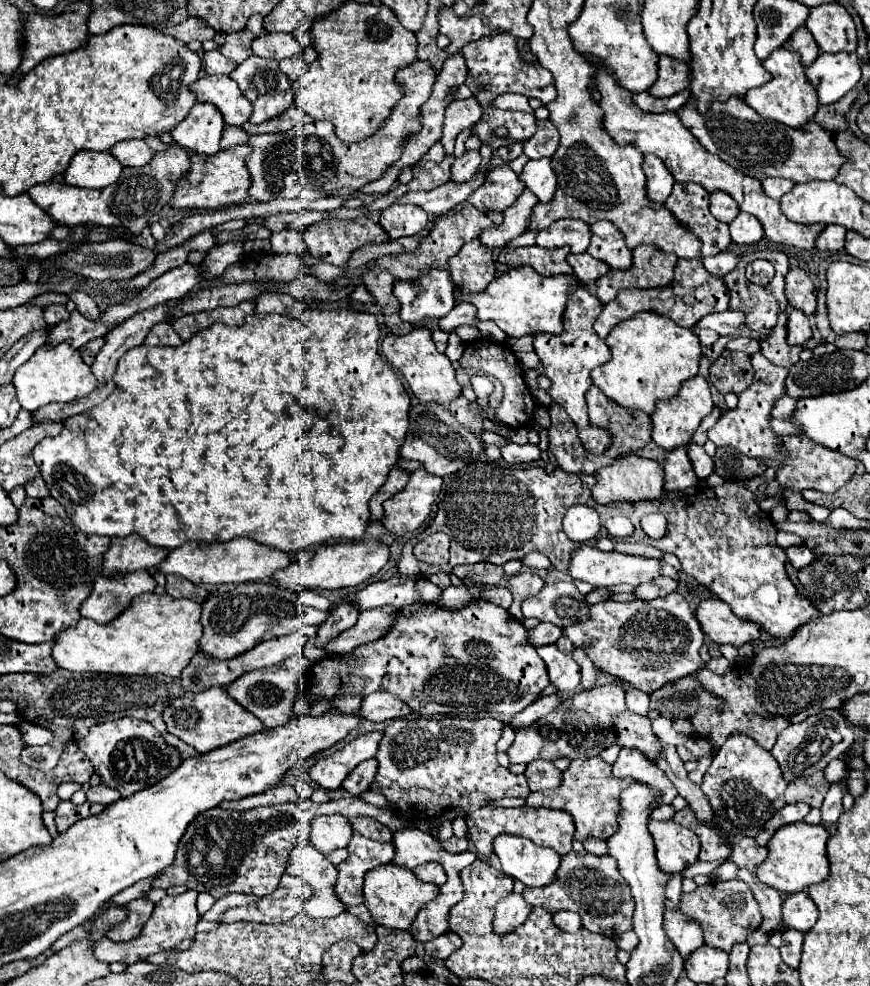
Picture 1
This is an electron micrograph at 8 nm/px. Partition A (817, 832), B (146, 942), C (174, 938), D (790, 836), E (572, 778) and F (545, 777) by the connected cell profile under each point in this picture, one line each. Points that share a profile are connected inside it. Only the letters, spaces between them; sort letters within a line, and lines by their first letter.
A D
B C
E
F

